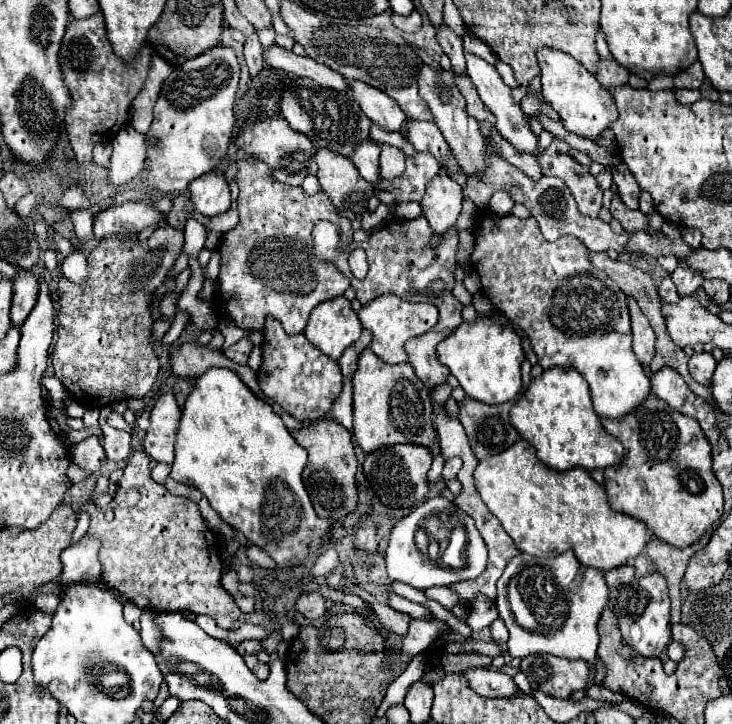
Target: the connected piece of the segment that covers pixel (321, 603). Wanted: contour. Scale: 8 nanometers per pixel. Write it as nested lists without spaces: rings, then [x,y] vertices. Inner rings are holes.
[[[308,591],[298,597],[296,609],[310,621],[324,619],[328,615],[328,599],[320,591]]]

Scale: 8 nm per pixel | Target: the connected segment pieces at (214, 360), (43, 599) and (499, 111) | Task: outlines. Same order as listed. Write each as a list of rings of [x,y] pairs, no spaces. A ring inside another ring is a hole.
[[[184,341],[180,347],[170,351],[172,371],[180,377],[200,377],[208,367],[228,367],[240,375],[240,379],[262,399],[262,389],[256,383],[256,373],[248,365],[238,365],[230,361],[220,349],[210,349],[208,345],[196,345],[194,341]]]
[[[40,595],[34,599],[34,605],[44,613],[54,613],[54,609],[58,607],[58,601],[60,601],[58,595]]]
[[[466,53],[466,73],[468,73],[468,77],[472,79],[472,83],[476,85],[478,95],[480,95],[480,99],[484,101],[484,105],[494,113],[494,117],[496,117],[496,131],[498,131],[506,141],[510,141],[520,153],[528,153],[528,155],[540,157],[540,155],[542,155],[542,149],[538,147],[538,135],[532,133],[530,123],[528,123],[528,117],[524,115],[520,103],[514,101],[512,87],[504,85],[502,77],[500,77],[498,71],[494,69],[494,65],[488,65],[486,61],[482,61],[482,59],[478,59],[478,57]]]

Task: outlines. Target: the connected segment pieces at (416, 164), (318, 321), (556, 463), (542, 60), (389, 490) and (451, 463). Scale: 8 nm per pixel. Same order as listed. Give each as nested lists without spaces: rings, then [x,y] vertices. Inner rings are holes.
[[[414,153],[406,157],[406,171],[392,179],[376,185],[374,195],[382,203],[404,203],[404,201],[422,201],[426,193],[426,183],[440,173],[440,163],[430,157],[430,153]]]
[[[336,297],[314,307],[304,329],[306,339],[330,359],[338,361],[346,347],[358,341],[362,325],[346,297]]]
[[[548,369],[536,377],[510,411],[510,423],[534,449],[538,459],[554,471],[582,467],[586,471],[620,465],[624,447],[602,427],[592,407],[586,379],[576,369]]]
[[[542,47],[536,51],[538,65],[540,65],[540,75],[542,75],[542,95],[544,99],[554,107],[554,111],[562,117],[562,123],[568,131],[596,139],[606,127],[610,127],[612,121],[616,121],[616,105],[612,99],[612,93],[604,89],[596,77],[586,71],[572,55],[554,51],[550,47]]]
[[[394,445],[366,455],[364,475],[378,495],[378,499],[394,509],[414,509],[426,499],[428,471],[432,465],[432,453],[420,445]]]
[[[452,457],[452,459],[448,459],[448,461],[446,461],[446,465],[444,465],[444,471],[442,471],[444,481],[456,479],[456,475],[458,475],[460,467],[462,467],[462,459],[460,459],[460,457]]]

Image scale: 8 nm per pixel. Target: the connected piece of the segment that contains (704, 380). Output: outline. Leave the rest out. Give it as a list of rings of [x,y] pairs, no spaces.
[[[702,351],[702,353],[694,353],[690,357],[690,373],[692,377],[702,383],[702,385],[710,385],[712,381],[712,373],[716,369],[716,359],[712,357],[712,353],[708,351]]]

